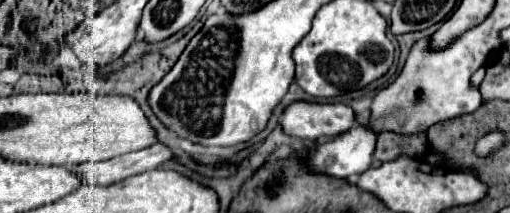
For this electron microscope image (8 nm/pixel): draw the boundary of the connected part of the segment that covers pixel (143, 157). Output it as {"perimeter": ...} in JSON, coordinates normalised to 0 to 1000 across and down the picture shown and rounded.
{"perimeter":[[[304,671],[288,700],[222,737],[214,756],[151,775],[143,784],[143,812],[163,840],[163,869],[214,869],[214,859],[233,859],[257,822],[296,803],[327,746],[335,746],[331,700],[316,671]]]}

